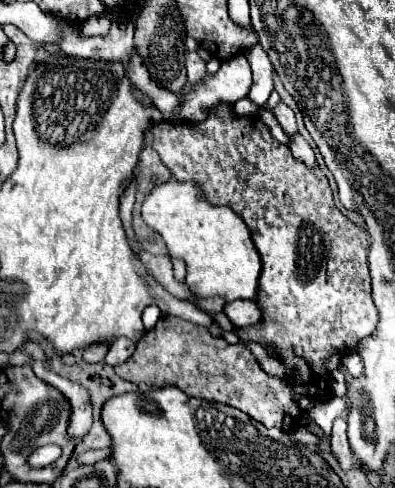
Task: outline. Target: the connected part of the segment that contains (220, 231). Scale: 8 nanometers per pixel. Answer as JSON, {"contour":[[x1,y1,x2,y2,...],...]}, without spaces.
{"contour":[[170,179,156,185,142,203,142,219,164,237,172,257,186,261,186,285,198,297,220,295,226,301,256,299,262,263,250,229,230,207,208,205,196,181]]}

